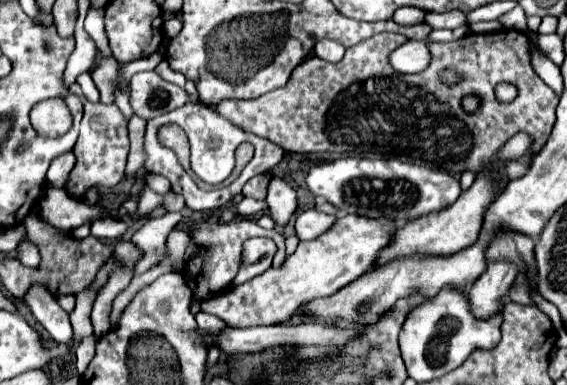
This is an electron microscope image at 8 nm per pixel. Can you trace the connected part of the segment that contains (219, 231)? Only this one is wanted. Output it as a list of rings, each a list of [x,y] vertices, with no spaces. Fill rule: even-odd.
[[[234,219],[230,223],[198,223],[198,225],[190,227],[190,237],[196,241],[198,253],[192,259],[186,261],[186,267],[184,267],[182,275],[184,275],[188,287],[192,289],[194,297],[198,301],[210,299],[212,295],[220,295],[230,287],[230,283],[234,281],[234,277],[238,273],[240,253],[242,253],[242,245],[244,245],[246,239],[250,239],[250,237],[274,239],[274,243],[278,247],[278,253],[274,257],[272,267],[280,267],[284,257],[286,257],[284,255],[284,237],[278,231],[266,231],[266,229],[258,227],[250,219]]]

